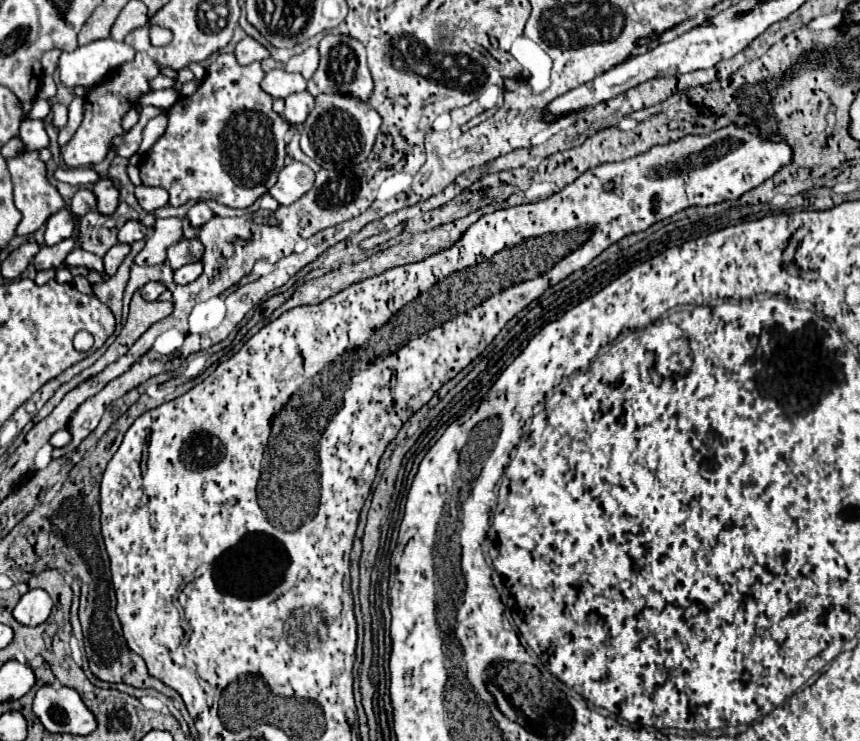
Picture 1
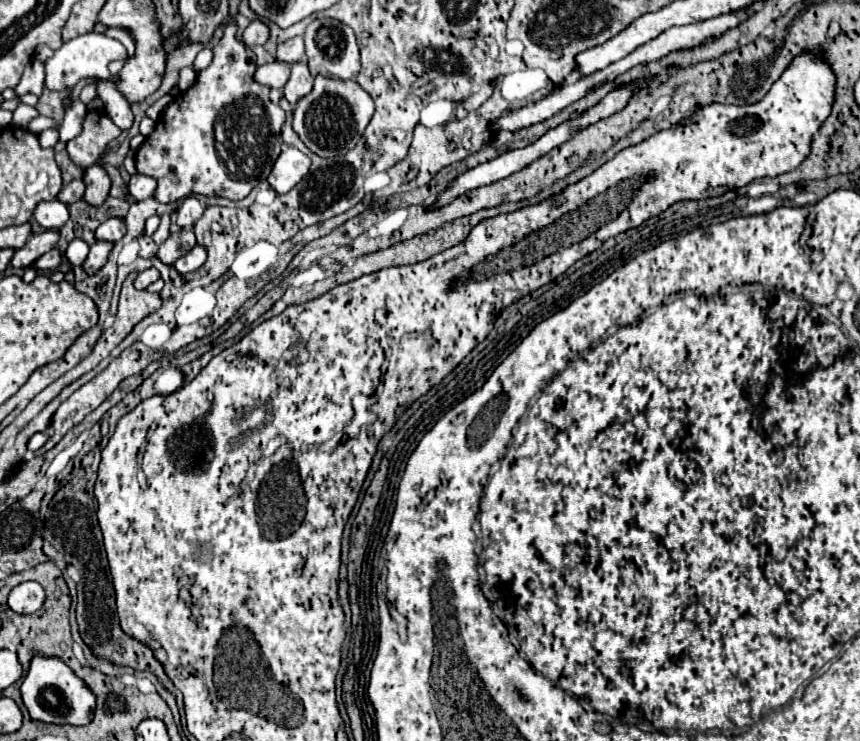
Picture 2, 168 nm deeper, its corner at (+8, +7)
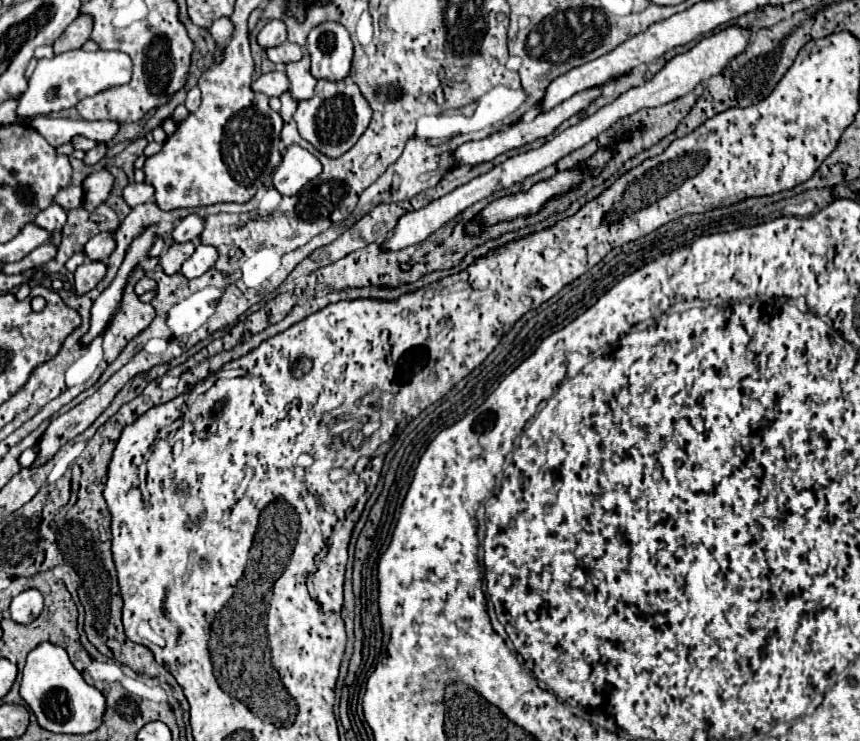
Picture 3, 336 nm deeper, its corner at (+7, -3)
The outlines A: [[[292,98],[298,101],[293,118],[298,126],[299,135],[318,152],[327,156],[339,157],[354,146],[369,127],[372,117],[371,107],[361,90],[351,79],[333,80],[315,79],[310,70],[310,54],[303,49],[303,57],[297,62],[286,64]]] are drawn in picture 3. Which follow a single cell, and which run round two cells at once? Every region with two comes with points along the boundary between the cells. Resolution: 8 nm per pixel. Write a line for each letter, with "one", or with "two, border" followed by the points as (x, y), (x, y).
A: two, border (318, 79), (313, 88), (313, 95), (298, 101)

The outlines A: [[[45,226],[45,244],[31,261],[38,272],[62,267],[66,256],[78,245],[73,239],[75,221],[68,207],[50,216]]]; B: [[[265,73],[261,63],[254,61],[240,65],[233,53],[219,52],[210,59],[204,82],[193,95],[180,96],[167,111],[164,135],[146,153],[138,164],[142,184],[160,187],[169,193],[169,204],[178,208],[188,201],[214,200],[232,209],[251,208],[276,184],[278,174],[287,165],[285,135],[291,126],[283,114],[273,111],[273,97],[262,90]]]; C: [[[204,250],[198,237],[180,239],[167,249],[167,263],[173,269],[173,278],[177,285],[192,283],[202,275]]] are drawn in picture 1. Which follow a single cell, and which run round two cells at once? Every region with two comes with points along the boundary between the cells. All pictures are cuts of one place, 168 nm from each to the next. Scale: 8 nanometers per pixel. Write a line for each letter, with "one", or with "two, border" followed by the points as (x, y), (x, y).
A: two, border (72, 238), (64, 238), (50, 245), (44, 244)
B: one
C: two, border (201, 260), (183, 264), (173, 271)

